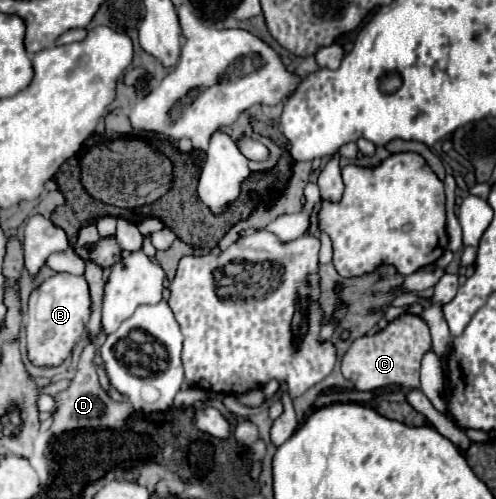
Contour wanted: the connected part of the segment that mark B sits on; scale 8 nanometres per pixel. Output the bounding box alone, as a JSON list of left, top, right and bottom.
[25,273,89,367]

